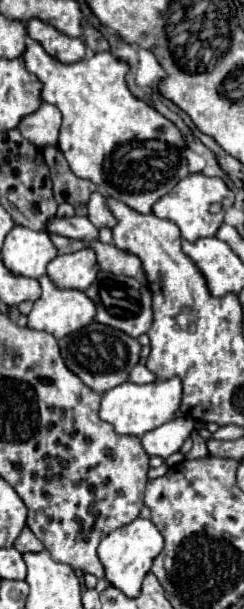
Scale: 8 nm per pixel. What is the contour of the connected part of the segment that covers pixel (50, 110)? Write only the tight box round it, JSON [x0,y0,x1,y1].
[19,102,61,148]

